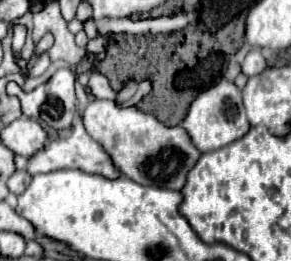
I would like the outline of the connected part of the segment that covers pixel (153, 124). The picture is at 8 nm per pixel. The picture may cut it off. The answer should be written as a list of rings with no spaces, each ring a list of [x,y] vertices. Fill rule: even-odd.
[[[95,99],[85,109],[83,125],[87,133],[109,153],[119,173],[141,185],[157,185],[179,191],[185,183],[185,173],[199,157],[197,147],[189,141],[189,135],[181,129],[181,125],[167,127],[155,115],[145,113],[135,105],[119,107],[115,101]]]

